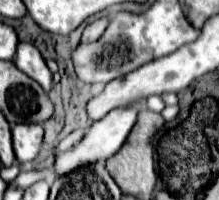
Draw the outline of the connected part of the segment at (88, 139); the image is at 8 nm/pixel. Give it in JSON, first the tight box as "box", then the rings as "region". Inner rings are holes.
{"box":[53,102,141,178],"region":[[[141,102],[137,106],[131,106],[131,108],[119,108],[119,110],[113,110],[109,112],[103,120],[99,122],[93,122],[91,128],[87,130],[87,134],[69,150],[65,152],[57,152],[55,156],[55,162],[53,162],[53,174],[59,178],[59,176],[65,176],[65,174],[71,174],[73,170],[81,168],[81,166],[89,166],[89,164],[95,164],[95,162],[103,162],[107,158],[111,158],[119,148],[121,144],[125,142],[129,130],[133,128],[135,120],[137,120],[137,112],[141,108]]]}

